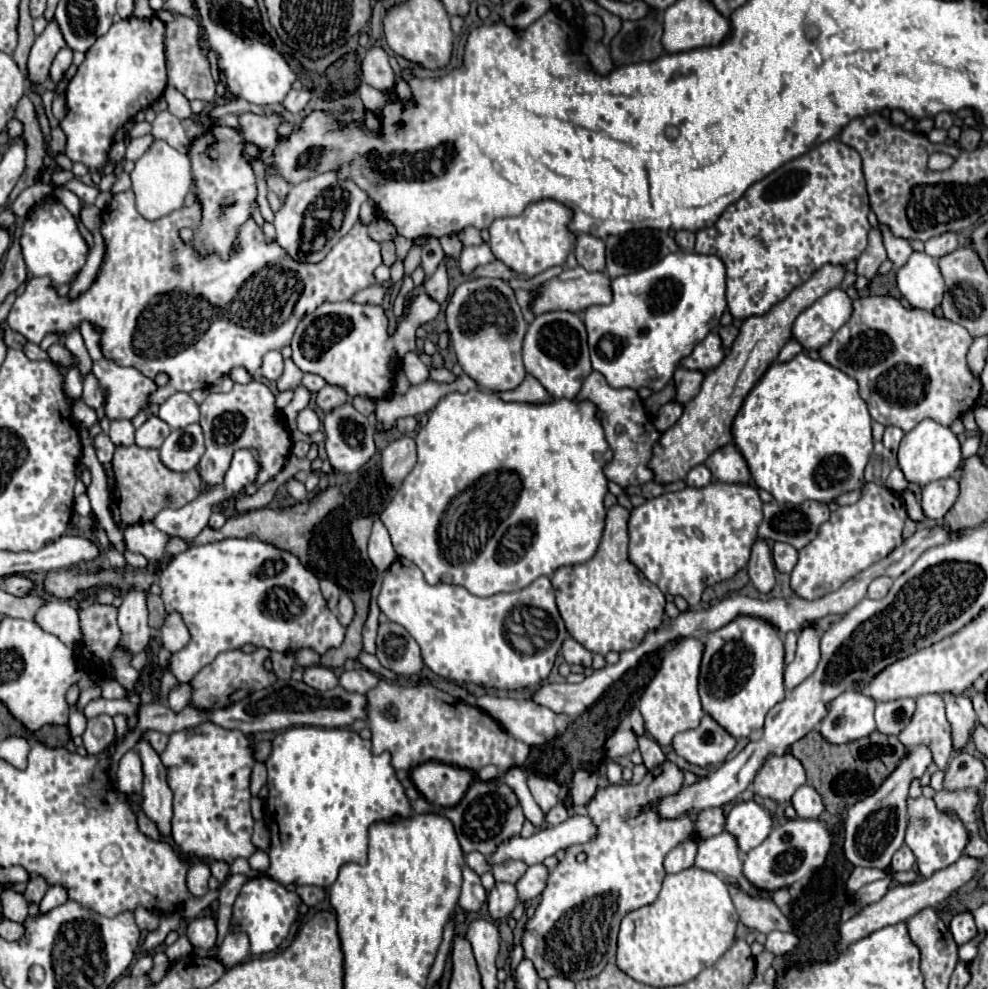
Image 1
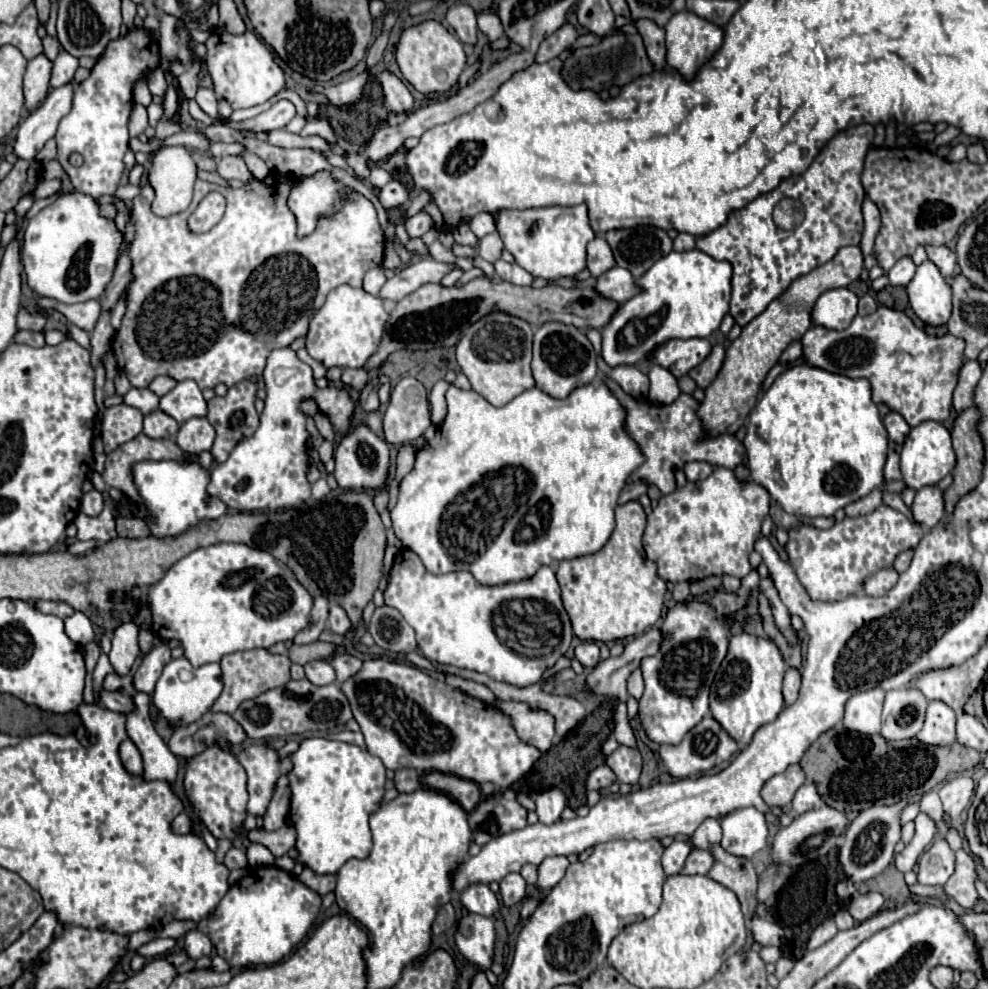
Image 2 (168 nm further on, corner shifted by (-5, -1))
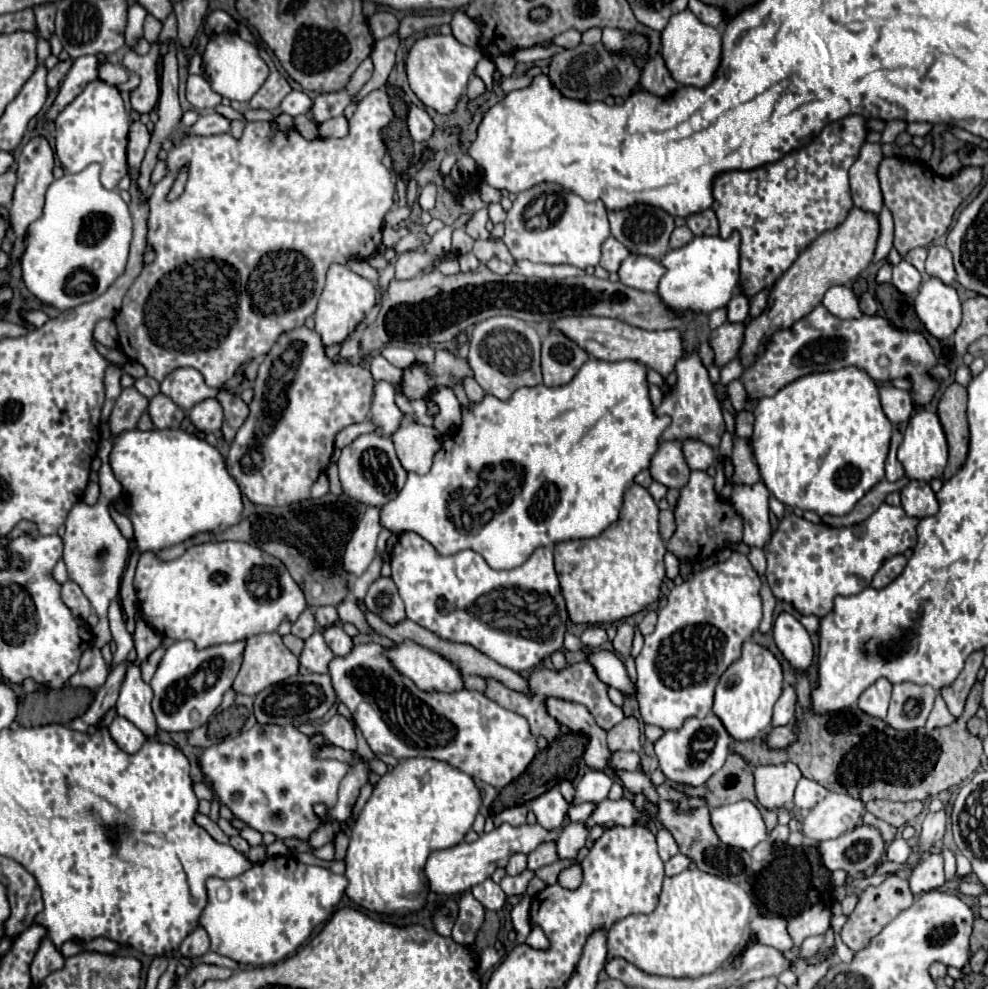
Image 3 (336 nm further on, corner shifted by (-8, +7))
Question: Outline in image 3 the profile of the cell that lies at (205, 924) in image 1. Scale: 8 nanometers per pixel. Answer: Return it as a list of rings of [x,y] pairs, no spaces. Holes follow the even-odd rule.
[[[199,926],[197,930],[193,930],[179,948],[181,956],[185,958],[201,958],[205,952],[209,952],[209,936],[205,934],[205,930]]]

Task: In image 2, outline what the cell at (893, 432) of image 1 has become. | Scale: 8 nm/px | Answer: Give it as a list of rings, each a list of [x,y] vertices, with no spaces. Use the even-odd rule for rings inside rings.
[[[890,412],[886,418],[884,418],[884,426],[888,430],[888,438],[894,442],[896,448],[902,446],[902,442],[906,440],[906,434],[910,434],[910,426],[906,424],[906,420],[896,414],[896,412]]]

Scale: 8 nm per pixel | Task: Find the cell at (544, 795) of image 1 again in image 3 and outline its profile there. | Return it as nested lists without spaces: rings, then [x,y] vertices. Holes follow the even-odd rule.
[[[557,788],[541,794],[539,798],[535,798],[531,802],[531,810],[537,816],[537,822],[541,826],[545,826],[547,830],[555,830],[555,828],[563,826],[567,808],[569,808],[569,802],[561,796],[561,792]]]

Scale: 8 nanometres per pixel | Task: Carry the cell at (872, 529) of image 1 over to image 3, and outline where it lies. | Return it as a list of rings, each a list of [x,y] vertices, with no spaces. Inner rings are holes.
[[[881,504],[867,520],[863,520],[855,526],[847,526],[847,528],[829,528],[825,524],[807,522],[805,518],[799,518],[795,514],[787,514],[779,522],[777,530],[771,534],[769,542],[763,548],[767,562],[769,562],[767,574],[765,574],[769,588],[775,594],[775,598],[793,604],[793,608],[799,614],[815,614],[821,618],[821,616],[829,614],[829,610],[833,610],[835,596],[859,594],[861,590],[865,590],[871,584],[875,572],[881,568],[881,564],[885,560],[913,548],[917,544],[917,532],[915,532],[917,522],[919,520],[907,516],[901,506],[889,506],[889,504]]]

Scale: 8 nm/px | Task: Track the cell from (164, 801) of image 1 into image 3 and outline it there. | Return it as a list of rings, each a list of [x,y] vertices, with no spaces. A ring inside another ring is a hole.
[[[127,662],[127,672],[117,698],[117,714],[131,720],[147,738],[155,738],[157,724],[151,712],[151,686],[143,682],[141,668],[135,662]]]

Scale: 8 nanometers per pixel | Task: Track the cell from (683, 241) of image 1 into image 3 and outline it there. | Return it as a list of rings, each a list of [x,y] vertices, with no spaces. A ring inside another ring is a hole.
[[[679,226],[673,230],[671,234],[671,248],[677,248],[677,246],[685,246],[685,242],[691,242],[693,240],[693,232],[687,228],[687,226]]]

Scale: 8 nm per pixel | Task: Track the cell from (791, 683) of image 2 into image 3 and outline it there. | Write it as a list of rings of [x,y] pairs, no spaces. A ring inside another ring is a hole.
[[[785,684],[783,686],[783,694],[777,700],[775,708],[773,708],[773,720],[771,726],[785,726],[795,718],[795,702],[797,702],[797,694],[795,688]]]

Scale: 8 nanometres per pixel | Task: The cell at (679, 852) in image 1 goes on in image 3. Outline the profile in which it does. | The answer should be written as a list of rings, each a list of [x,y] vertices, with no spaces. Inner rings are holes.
[[[659,828],[659,832],[657,832],[657,846],[659,846],[659,856],[661,856],[665,862],[679,852],[675,838],[673,838],[665,828]]]

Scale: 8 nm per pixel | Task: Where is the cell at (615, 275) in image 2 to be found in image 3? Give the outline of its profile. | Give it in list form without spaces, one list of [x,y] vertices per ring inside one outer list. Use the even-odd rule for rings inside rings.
[[[629,254],[629,258],[619,268],[621,282],[641,292],[655,292],[663,274],[665,268],[659,260],[645,258],[641,254]]]

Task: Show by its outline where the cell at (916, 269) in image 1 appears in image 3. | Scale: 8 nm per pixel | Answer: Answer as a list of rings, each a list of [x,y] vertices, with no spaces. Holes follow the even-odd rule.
[[[929,278],[921,284],[915,312],[925,324],[925,330],[941,342],[951,338],[961,324],[961,300],[955,288],[937,278]]]

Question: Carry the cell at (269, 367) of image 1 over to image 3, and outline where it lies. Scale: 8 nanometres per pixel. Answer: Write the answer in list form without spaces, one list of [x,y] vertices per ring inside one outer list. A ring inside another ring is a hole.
[[[305,326],[293,328],[279,336],[269,354],[261,360],[257,378],[253,380],[253,400],[249,404],[249,416],[239,428],[227,456],[227,470],[237,480],[241,492],[253,504],[265,506],[289,506],[293,502],[307,500],[311,486],[331,462],[335,436],[349,424],[367,420],[373,376],[363,364],[333,362],[325,354],[321,336]]]

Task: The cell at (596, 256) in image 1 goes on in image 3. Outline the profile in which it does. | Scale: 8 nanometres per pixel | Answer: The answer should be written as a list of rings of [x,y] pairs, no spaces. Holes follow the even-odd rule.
[[[609,236],[603,244],[603,254],[601,254],[601,266],[609,272],[617,272],[621,262],[629,256],[629,250],[625,250],[625,246],[621,246],[621,242],[617,242],[613,236]]]

